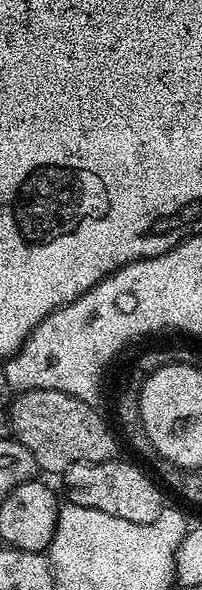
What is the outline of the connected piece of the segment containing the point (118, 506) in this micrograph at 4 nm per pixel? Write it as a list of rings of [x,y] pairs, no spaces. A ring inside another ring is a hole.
[[[120,459],[78,462],[67,468],[62,474],[64,488],[68,491],[67,503],[86,506],[90,510],[102,510],[102,514],[114,514],[114,518],[126,518],[126,522],[154,522],[154,518],[158,518],[166,506],[166,500],[160,493],[161,485],[156,485],[138,465],[127,464]]]

